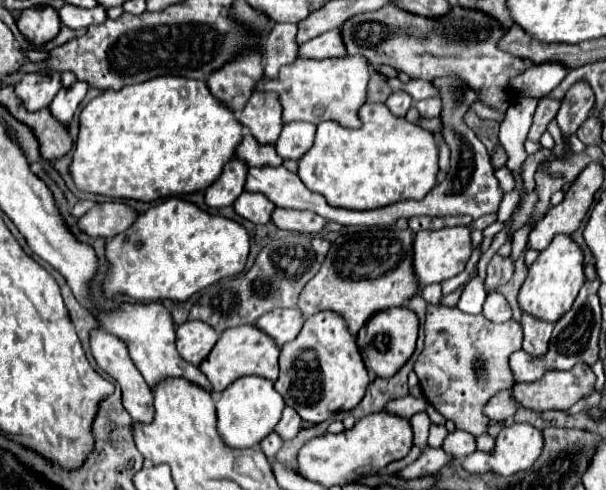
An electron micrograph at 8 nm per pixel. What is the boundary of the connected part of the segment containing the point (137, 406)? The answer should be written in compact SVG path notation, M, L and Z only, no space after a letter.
M93 329L91 331L91 353L93 353L97 365L105 373L109 373L121 385L121 391L123 391L123 407L129 411L129 415L133 417L133 421L149 423L153 419L153 411L155 411L153 409L151 387L145 383L145 379L141 379L141 373L133 365L129 353L127 353L127 345L119 337L115 337L115 335L111 335L111 333L103 331L103 329Z

